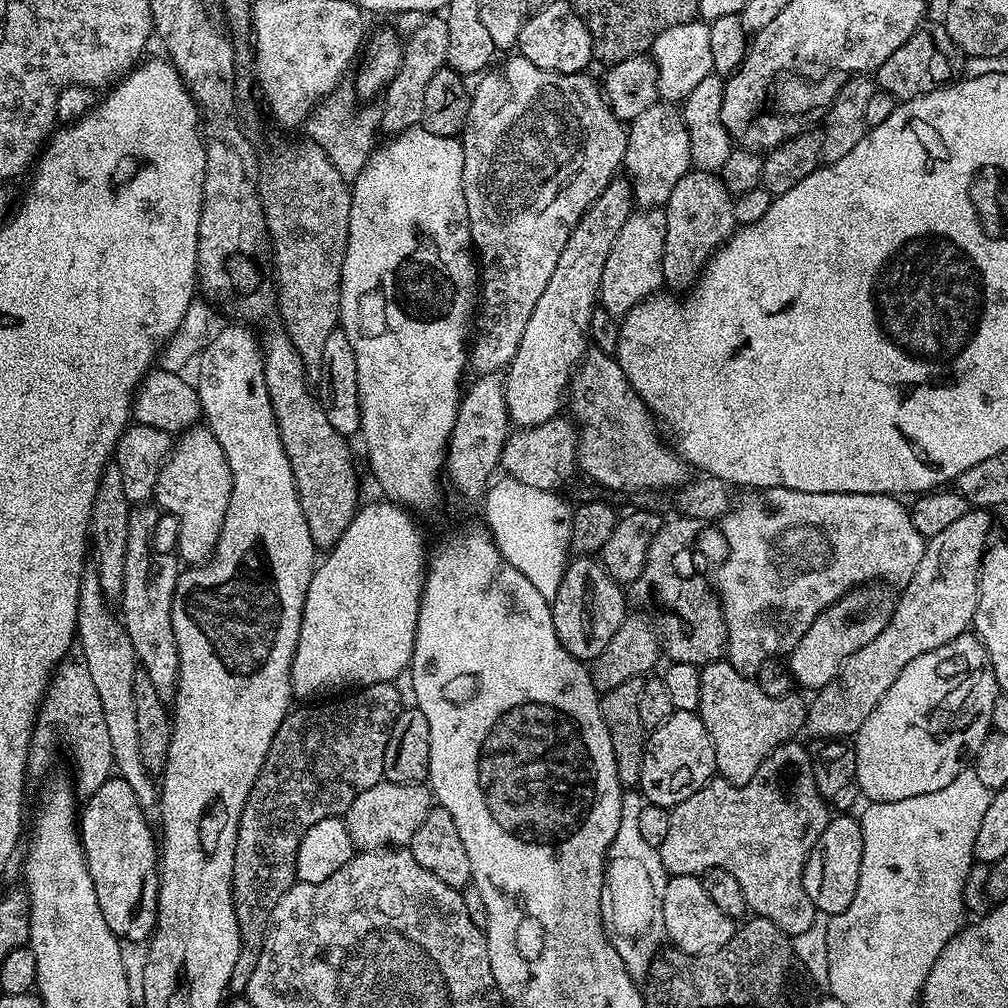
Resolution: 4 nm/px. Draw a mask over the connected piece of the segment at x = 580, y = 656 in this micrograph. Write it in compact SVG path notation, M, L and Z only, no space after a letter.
M576 556L564 569L562 582L550 598L554 630L562 646L576 660L591 662L606 650L606 642L614 638L626 615L625 589L604 569L603 563L592 556Z

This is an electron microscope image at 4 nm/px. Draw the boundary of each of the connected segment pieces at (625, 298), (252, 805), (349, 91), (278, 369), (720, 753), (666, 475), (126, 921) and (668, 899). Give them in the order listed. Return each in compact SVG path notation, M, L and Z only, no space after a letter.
M636 210L618 230L614 246L610 246L610 258L602 270L599 307L605 308L613 318L622 318L634 306L650 296L657 295L664 284L662 274L662 250L666 246L666 218L660 210Z
M392 682L372 684L335 702L324 702L319 706L300 706L300 709L297 707L289 711L282 726L278 726L278 734L274 734L274 742L270 742L270 750L262 762L262 770L244 803L234 846L232 901L234 914L238 918L240 953L238 962L234 962L234 974L228 983L233 993L240 994L247 989L250 974L254 974L254 966L258 966L264 936L268 932L268 913L272 911L278 898L282 898L282 894L286 894L286 890L294 883L302 834L306 834L306 830L310 830L310 826L314 826L314 822L322 818L343 817L358 793L370 790L370 786L379 784L384 779L386 742L402 710L400 692L396 686Z
M342 82L327 99L317 105L308 124L310 130L307 137L323 149L324 153L334 162L343 180L349 184L356 180L369 160L369 154L374 147L371 135L378 124L375 115L362 116L359 120L354 117L354 104L357 102L355 87L351 83Z
M277 330L263 337L264 373L266 390L278 422L278 434L294 474L296 493L310 526L310 538L317 549L330 550L342 538L346 526L350 526L361 507L360 484L356 481L356 464L352 461L349 441L334 426L324 413L325 405L312 397L308 371L304 369L294 342L290 342L287 332Z
M727 659L713 660L711 664L700 668L700 681L702 682L702 698L698 714L706 726L714 746L716 759L716 772L719 779L731 784L748 784L750 778L762 766L762 762L770 756L780 744L789 743L796 731L803 729L806 724L806 704L800 701L796 694L782 698L770 698L770 694L762 694L755 679L751 675L739 672Z
M599 350L589 351L572 374L566 404L569 409L572 407L570 416L580 438L580 445L576 447L579 471L585 472L594 483L614 492L660 492L663 488L679 489L689 479L689 465L666 447L652 413L630 386L628 376L622 374L615 355Z
M112 774L91 797L83 801L78 816L80 845L84 847L84 857L94 882L94 894L98 894L98 910L102 910L106 926L110 926L112 933L124 942L147 941L156 930L156 903L160 893L158 842L152 838L152 830L144 816L147 816L145 809L141 808L138 798L134 798L130 782L123 780L119 774Z
M673 876L664 885L664 893L658 902L658 910L664 919L664 934L671 947L686 954L710 954L722 950L736 933L733 917L722 914L722 909L706 895L703 879L695 876Z

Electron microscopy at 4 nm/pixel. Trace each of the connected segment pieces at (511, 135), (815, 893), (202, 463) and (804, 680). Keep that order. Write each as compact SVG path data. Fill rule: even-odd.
M512 55L501 68L493 67L477 79L481 80L477 82L476 88L474 84L471 89L470 110L466 114L464 130L458 137L464 148L462 186L466 198L466 214L470 218L472 247L478 257L478 315L474 320L474 335L470 340L470 368L471 371L476 371L476 374L500 372L507 369L509 362L518 350L518 342L522 342L522 330L526 330L526 322L530 322L530 314L533 312L535 304L538 303L538 297L542 295L542 290L546 290L546 282L550 282L550 274L554 274L554 266L558 263L558 257L562 255L562 246L566 246L566 242L578 226L582 214L586 214L588 207L599 198L602 190L606 190L609 182L617 179L628 145L628 133L625 125L608 109L601 85L597 81L595 84L588 74L584 72L558 74L534 66L534 62L530 62L522 55Z
M836 814L831 817L822 830L818 842L808 855L804 867L804 885L806 894L810 894L810 902L817 912L825 912L827 916L834 917L844 912L850 902L854 902L854 890L858 890L858 874L862 870L862 830L859 819L852 814ZM840 815L840 816L836 816Z
M206 426L189 428L175 441L172 455L162 466L154 497L156 507L176 519L176 548L185 565L202 564L212 557L230 506L231 493L230 462L226 462L218 438L214 438Z
M873 582L859 588L853 588L838 602L834 602L826 610L810 622L810 630L802 634L798 646L787 653L786 663L792 672L793 681L804 688L819 690L832 681L840 667L854 654L854 650L862 650L866 642L874 642L882 630L890 622L896 609L897 593L891 587L881 586Z

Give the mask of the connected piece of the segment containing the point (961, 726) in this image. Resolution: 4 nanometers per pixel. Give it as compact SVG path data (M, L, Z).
M965 634L954 638L948 644L938 646L938 650L918 654L918 658L914 658L914 662L906 662L902 674L898 674L898 678L894 678L894 686L890 686L890 690L886 690L886 694L882 694L882 702L878 702L878 706L874 706L870 718L866 718L866 722L862 722L862 726L854 737L856 750L856 779L854 783L859 795L863 799L865 796L865 801L874 804L893 804L894 802L902 802L902 798L914 798L918 794L930 794L934 790L942 790L942 786L950 786L950 782L954 782L954 778L958 778L958 774L969 767L970 761L975 757L976 752L993 727L991 712L994 710L997 697L998 689L994 670L992 665L988 663L986 650L981 646L980 639L975 634Z

